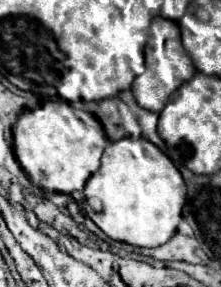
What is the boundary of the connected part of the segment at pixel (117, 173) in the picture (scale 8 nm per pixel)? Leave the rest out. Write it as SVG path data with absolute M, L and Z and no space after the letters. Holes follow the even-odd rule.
M123 138L117 142L111 142L101 158L101 168L87 180L83 192L85 193L85 206L81 206L87 216L113 240L131 244L131 246L163 246L169 242L169 238L175 234L177 224L181 222L181 210L185 204L187 186L183 182L181 172L175 168L175 164L149 140L145 138ZM97 198L100 203L89 203ZM91 206L101 206L101 210L93 210Z

